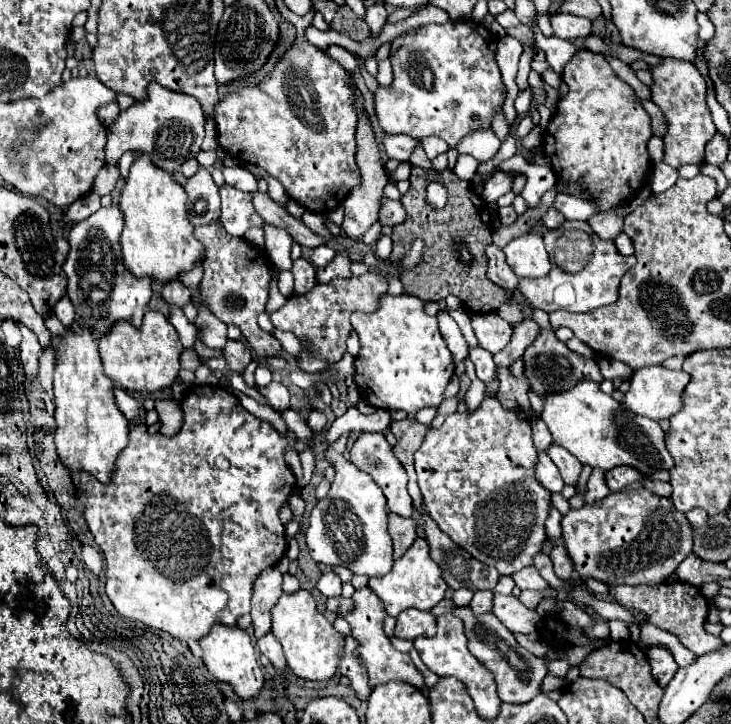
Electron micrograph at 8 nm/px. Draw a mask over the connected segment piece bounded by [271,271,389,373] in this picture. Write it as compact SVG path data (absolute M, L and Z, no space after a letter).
M367 271L365 275L349 279L333 279L327 285L317 283L311 291L303 295L291 295L287 303L271 315L271 323L275 329L289 331L301 341L301 351L297 353L301 371L325 371L325 365L337 363L345 355L345 341L351 335L351 313L377 311L379 299L387 293L387 287L387 279L375 271Z

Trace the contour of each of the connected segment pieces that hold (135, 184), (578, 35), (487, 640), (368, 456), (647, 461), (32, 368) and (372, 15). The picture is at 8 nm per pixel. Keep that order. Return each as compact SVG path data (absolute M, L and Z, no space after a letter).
M139 155L135 159L135 163L129 171L129 177L125 181L125 187L121 191L121 199L119 199L119 209L125 215L125 229L121 235L123 265L131 275L149 277L159 283L171 283L171 281L179 281L181 273L191 271L197 263L205 261L205 251L203 251L201 243L195 239L193 225L187 219L185 201L187 201L187 195L185 195L183 187L179 183L175 183L171 175L167 175L165 171L159 171L159 167L155 167L151 163L151 159L147 159L145 155Z
M555 13L551 15L551 27L555 31L555 37L559 39L585 39L591 35L591 21L585 17L569 15L569 13Z
M457 607L453 611L455 615L459 615L463 619L463 625L465 625L465 635L469 639L469 651L485 665L493 671L495 675L495 681L497 681L497 693L499 693L499 699L503 703L527 703L531 701L533 697L541 695L541 681L543 677L547 675L547 663L553 661L553 659L563 659L563 661L569 661L571 665L581 665L581 661L595 649L599 647L605 647L607 643L611 643L611 637L605 637L605 639L595 639L589 643L589 647L585 645L571 645L571 647L549 647L549 651L543 655L543 657L537 657L533 653L529 653L527 649L523 649L513 633L503 627L499 623L499 619L495 619L493 613L485 613L481 617L475 617L471 613L469 607Z
M361 433L361 437L351 447L351 463L375 479L375 483L383 489L387 497L387 507L391 513L401 517L411 517L413 505L411 505L411 495L407 493L407 473L403 471L403 465L393 455L391 445L385 441L381 433Z
M583 379L583 383L571 391L545 397L541 419L547 423L553 443L567 449L583 465L605 471L619 465L629 465L641 475L651 475L659 469L669 471L673 467L673 457L665 447L665 433L659 423L631 415L631 411L623 411L619 401L615 401L611 395L605 395L599 385L591 383L589 379Z
M21 327L21 345L19 345L19 357L23 363L23 371L25 371L25 379L29 383L33 383L37 379L39 373L39 341L35 339L35 335L31 335L31 331L27 331L27 327Z
M381 3L369 7L365 21L367 21L367 25L369 25L369 33L377 37L377 35L383 31L385 23L387 23L387 11L385 11L385 7L383 7Z

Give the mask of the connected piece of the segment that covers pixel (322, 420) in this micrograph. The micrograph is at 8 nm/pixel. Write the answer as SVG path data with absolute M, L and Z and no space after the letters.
M311 411L311 415L307 417L307 423L315 435L323 435L323 431L327 429L327 417L321 411Z

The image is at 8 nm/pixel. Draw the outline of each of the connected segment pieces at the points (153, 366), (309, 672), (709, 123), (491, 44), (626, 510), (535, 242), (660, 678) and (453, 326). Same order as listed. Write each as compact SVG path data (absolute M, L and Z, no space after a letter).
M147 313L139 329L129 323L117 323L109 335L99 341L101 363L109 379L121 389L155 393L171 387L179 375L179 357L183 353L175 327L161 313Z
M297 591L293 595L283 593L279 603L271 609L273 629L271 633L283 645L289 669L305 681L329 681L339 669L339 649L345 645L345 637L335 631L323 613L317 611L311 593Z
M663 59L661 65L651 69L653 73L653 103L661 107L665 119L669 123L669 131L663 137L665 141L665 163L679 169L685 163L701 165L705 161L705 145L715 135L715 125L711 119L711 111L705 103L705 79L697 71L693 63L679 61L679 59Z
M447 21L443 25L423 25L401 39L407 39L409 43L399 43L399 39L393 41L389 57L393 63L393 83L375 93L375 113L385 133L409 135L417 141L435 135L449 145L457 145L467 133L491 125L495 111L503 103L501 71L495 63L495 35L475 21Z
M643 487L607 495L595 507L571 509L563 517L561 527L567 553L579 577L593 577L605 585L659 585L691 555L693 529L685 513L675 511L671 499L651 495Z
M527 233L513 239L505 249L505 261L517 277L539 279L545 277L551 269L545 243L537 233Z
M651 647L647 651L647 659L649 659L649 665L651 665L651 675L665 689L669 685L669 681L673 679L675 671L679 669L679 665L675 663L675 659L669 651L663 651L663 649L657 649L657 647Z
M439 311L437 319L439 319L439 331L441 331L443 339L447 341L447 347L451 351L451 355L453 355L453 361L455 363L463 361L467 357L467 349L469 347L465 343L465 337L463 337L459 325L447 315L447 311Z

